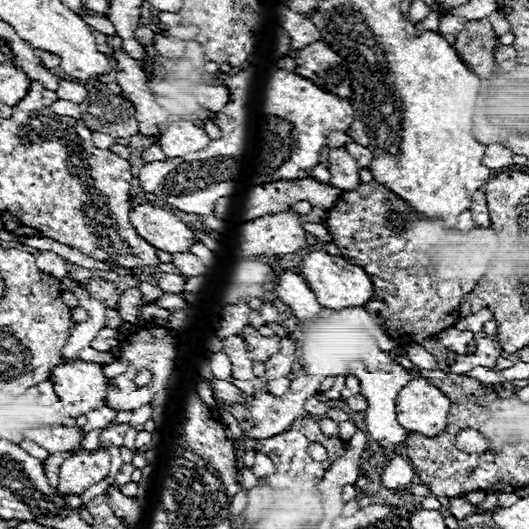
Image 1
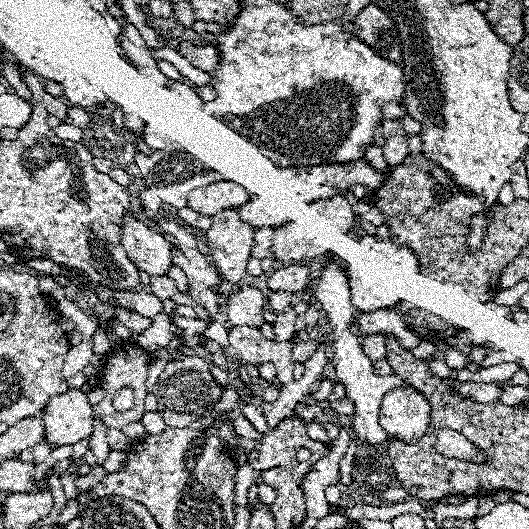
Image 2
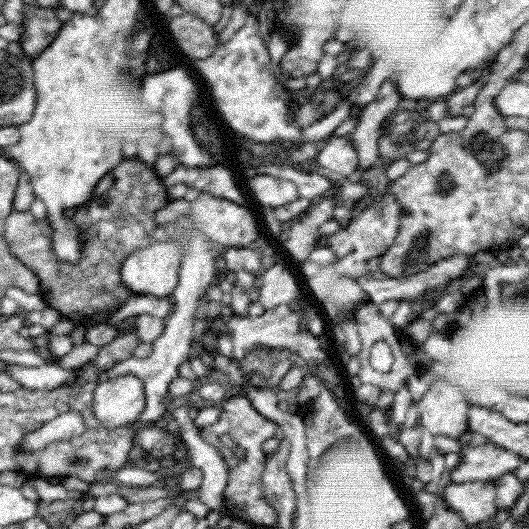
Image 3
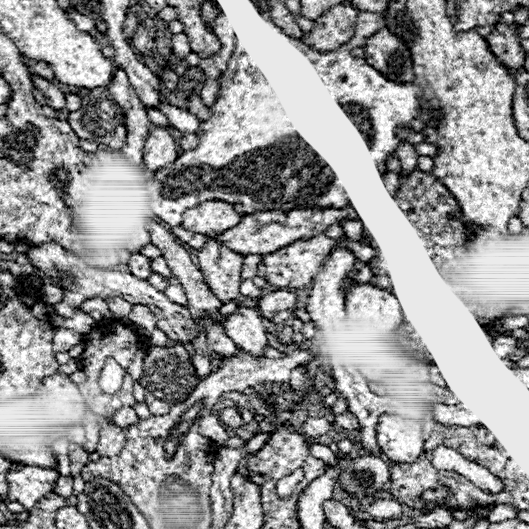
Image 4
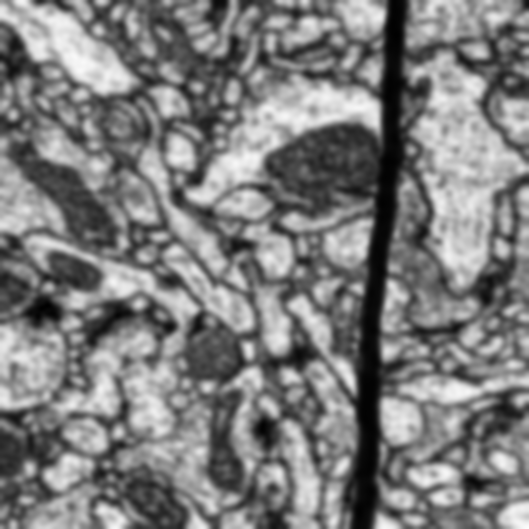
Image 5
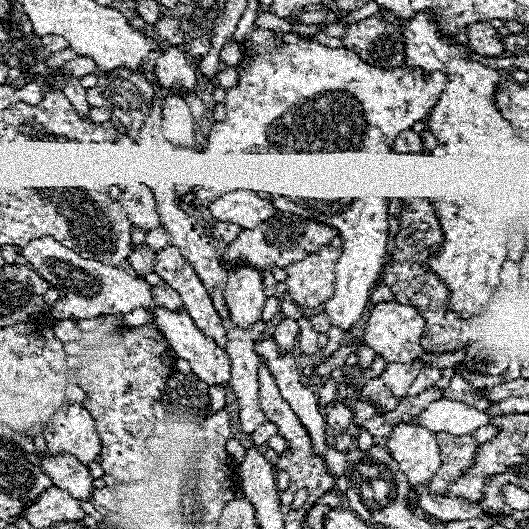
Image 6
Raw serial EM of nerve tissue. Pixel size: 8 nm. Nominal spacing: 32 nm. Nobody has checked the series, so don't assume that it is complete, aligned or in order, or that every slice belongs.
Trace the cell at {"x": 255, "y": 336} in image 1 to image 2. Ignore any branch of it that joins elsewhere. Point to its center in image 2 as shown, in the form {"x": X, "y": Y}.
{"x": 303, "y": 350}

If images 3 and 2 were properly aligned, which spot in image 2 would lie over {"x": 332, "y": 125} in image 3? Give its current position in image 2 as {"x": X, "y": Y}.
{"x": 184, "y": 71}

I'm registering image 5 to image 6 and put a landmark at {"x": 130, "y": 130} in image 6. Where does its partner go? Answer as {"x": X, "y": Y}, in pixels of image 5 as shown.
{"x": 128, "y": 160}

